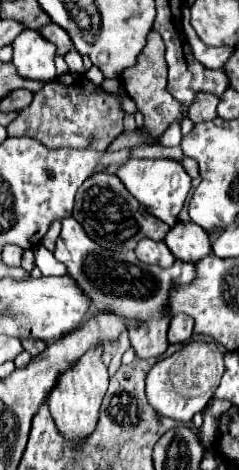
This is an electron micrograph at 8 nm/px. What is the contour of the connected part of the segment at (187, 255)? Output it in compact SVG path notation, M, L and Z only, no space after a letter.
M195 222L175 224L165 236L165 244L177 260L189 262L189 264L197 264L199 260L211 254L209 236Z

